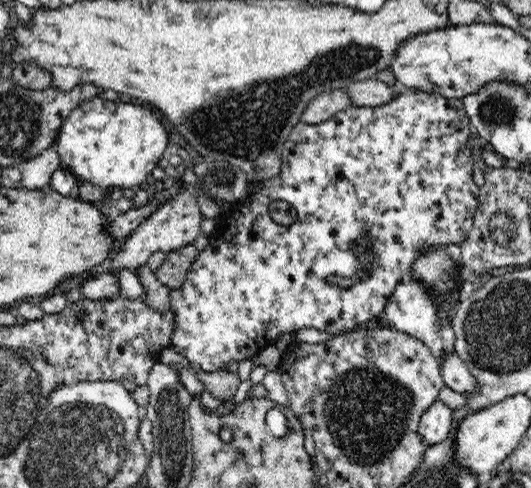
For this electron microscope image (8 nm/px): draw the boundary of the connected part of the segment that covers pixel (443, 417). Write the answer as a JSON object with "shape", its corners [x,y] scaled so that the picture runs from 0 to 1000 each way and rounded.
{"shape":[[[823,820],[797,848],[789,869],[789,887],[797,906],[815,912],[842,900],[851,885],[853,840]]]}

